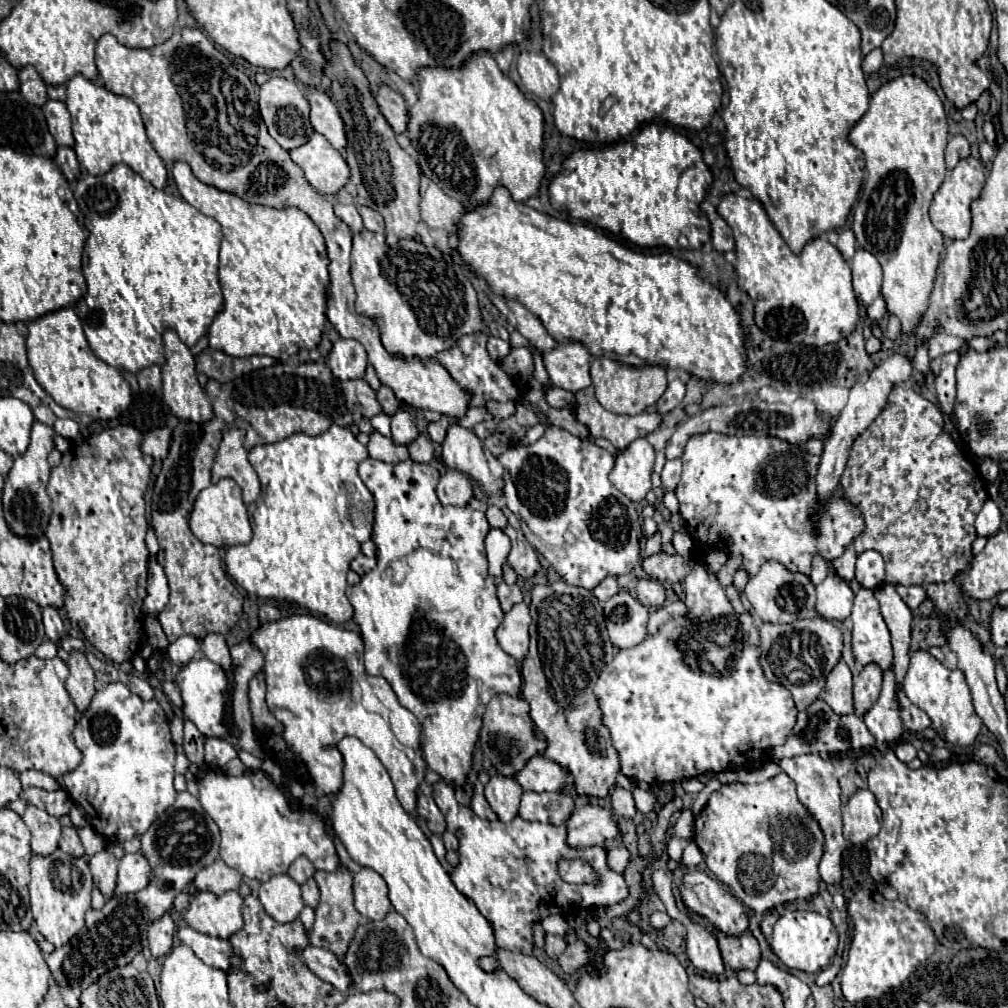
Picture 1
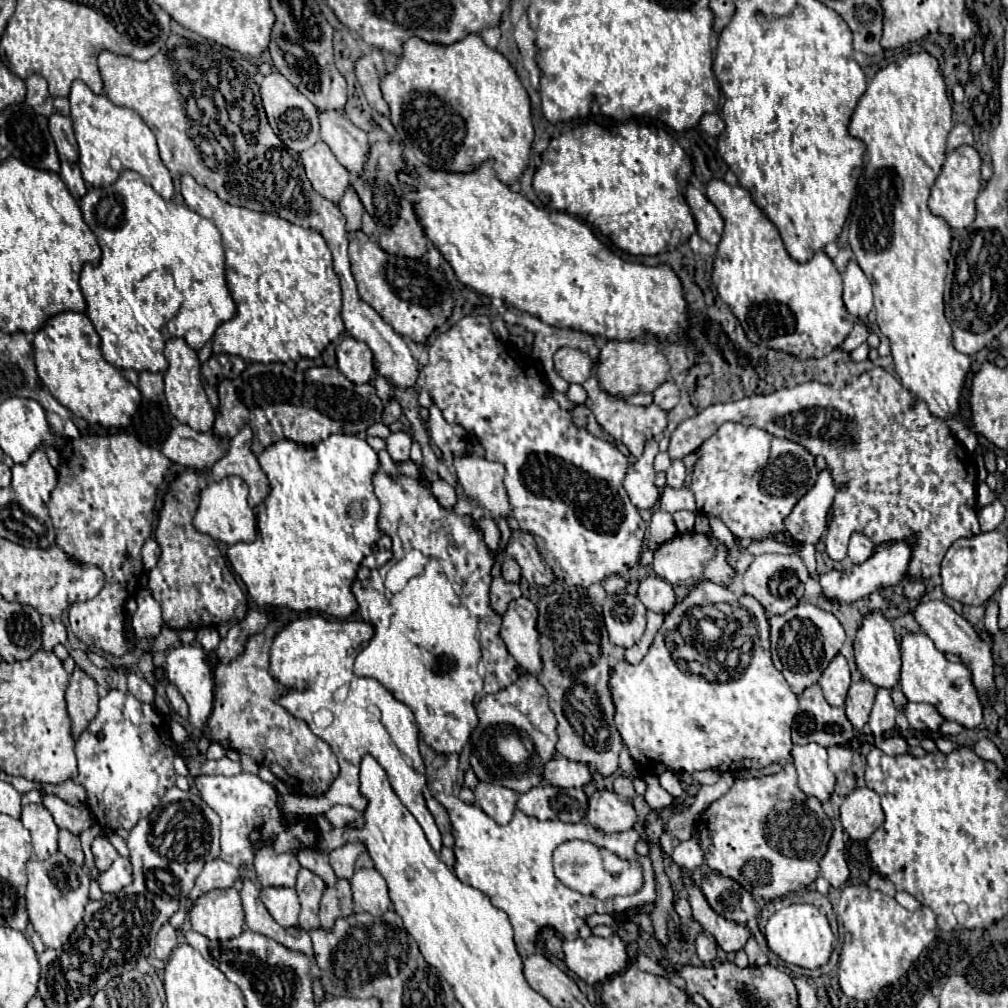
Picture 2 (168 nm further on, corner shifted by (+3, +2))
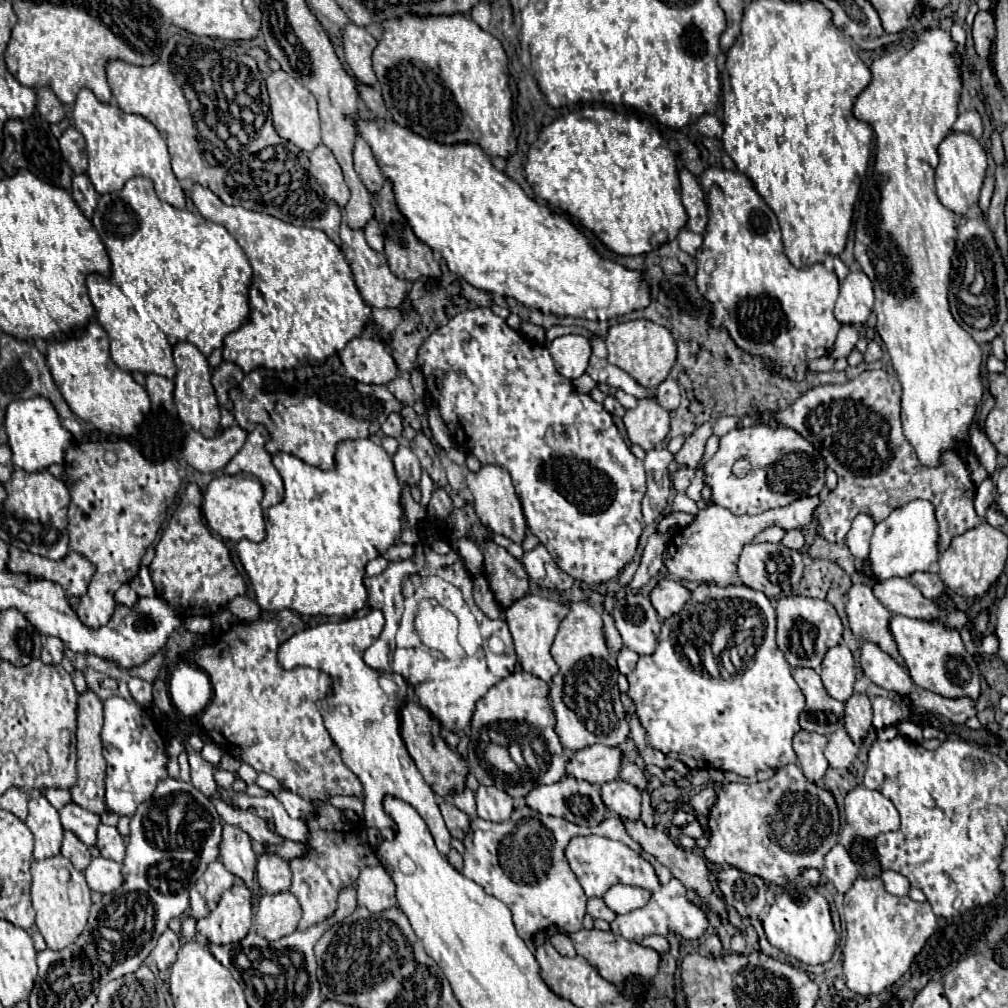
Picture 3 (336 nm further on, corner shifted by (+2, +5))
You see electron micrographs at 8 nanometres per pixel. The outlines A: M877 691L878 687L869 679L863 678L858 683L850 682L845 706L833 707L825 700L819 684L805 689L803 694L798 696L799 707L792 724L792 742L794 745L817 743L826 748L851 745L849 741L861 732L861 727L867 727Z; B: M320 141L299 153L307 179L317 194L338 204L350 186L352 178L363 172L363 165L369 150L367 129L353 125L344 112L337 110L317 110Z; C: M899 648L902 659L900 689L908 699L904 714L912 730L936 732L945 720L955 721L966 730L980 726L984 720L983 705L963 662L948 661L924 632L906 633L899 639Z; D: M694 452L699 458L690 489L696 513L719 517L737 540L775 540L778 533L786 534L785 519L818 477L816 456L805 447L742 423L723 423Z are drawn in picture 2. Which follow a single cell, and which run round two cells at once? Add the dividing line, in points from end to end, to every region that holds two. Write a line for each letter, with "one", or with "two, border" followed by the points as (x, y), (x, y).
A: two, border (844, 707), (846, 717), (857, 732)
B: two, border (320, 140), (328, 146), (336, 160), (352, 177)
C: two, border (908, 702), (927, 702), (942, 718), (946, 719)
D: one

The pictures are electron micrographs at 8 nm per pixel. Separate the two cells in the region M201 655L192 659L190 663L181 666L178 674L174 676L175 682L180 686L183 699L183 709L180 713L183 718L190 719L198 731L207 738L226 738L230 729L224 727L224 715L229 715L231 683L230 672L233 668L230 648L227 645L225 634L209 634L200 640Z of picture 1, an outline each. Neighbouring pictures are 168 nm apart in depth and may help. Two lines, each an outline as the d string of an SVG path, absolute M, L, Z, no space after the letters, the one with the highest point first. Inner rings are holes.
M209 634L200 640L201 655L220 665L225 672L230 674L233 664L230 648L227 645L225 634Z
M200 655L192 659L190 663L181 666L178 674L173 678L180 686L183 699L183 709L180 713L183 718L190 719L198 728L198 731L207 738L226 738L230 734L230 729L226 731L224 727L224 715L229 715L231 683L230 675L220 665L213 663L206 656Z

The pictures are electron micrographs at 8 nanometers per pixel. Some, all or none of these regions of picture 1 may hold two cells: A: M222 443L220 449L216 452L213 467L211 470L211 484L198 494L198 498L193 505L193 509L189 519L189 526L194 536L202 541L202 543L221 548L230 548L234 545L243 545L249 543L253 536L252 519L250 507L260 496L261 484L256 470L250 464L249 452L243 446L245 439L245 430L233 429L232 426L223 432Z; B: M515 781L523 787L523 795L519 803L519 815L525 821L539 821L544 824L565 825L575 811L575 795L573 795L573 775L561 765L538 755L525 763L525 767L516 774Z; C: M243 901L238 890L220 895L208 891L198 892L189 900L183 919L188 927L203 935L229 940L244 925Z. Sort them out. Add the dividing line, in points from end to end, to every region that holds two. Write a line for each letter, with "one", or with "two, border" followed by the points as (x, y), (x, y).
A: two, border (211, 483), (220, 478), (231, 478), (240, 488), (242, 499), (249, 507)
B: two, border (523, 790), (528, 789), (542, 792), (566, 789), (571, 791)
C: one

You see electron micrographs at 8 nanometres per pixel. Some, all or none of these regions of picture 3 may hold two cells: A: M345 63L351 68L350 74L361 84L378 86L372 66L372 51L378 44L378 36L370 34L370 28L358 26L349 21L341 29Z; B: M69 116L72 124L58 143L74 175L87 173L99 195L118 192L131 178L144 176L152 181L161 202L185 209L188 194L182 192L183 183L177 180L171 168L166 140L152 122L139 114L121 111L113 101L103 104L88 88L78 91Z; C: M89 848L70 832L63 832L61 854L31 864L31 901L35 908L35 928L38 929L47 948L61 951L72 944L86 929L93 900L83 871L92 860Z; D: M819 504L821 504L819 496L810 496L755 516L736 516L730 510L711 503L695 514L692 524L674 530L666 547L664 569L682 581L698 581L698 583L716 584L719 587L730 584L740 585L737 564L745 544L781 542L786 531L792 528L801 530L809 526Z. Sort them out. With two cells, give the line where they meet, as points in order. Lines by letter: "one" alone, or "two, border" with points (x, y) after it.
A: one
B: two, border (72, 123), (85, 142), (87, 172)
C: two, border (61, 852), (77, 869), (82, 871)
D: two, border (785, 531), (779, 525), (768, 525), (752, 540), (753, 542)

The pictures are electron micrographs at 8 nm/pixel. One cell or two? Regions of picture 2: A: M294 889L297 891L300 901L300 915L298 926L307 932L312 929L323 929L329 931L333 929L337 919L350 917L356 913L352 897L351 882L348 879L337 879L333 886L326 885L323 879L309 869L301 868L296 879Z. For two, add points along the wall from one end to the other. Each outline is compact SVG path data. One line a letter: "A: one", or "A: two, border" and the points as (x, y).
A: two, border (326, 885), (319, 900), (317, 911), (318, 928)

